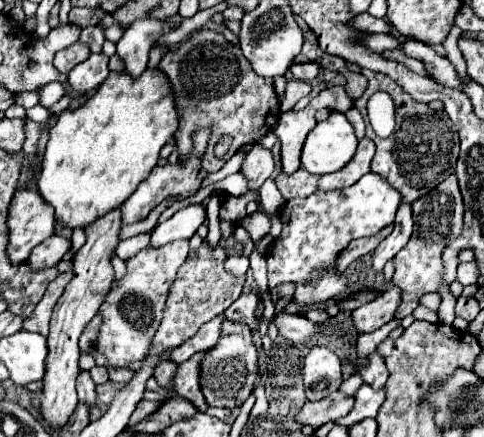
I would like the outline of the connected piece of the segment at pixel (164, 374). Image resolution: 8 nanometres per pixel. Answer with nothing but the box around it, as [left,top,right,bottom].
[154,361,176,391]

